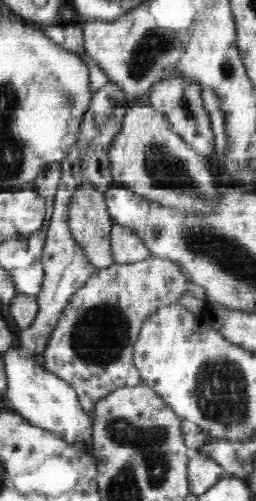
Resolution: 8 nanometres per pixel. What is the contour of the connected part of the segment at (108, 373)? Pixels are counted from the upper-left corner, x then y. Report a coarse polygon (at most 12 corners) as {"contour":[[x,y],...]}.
{"contour":[[179,261],[98,270],[31,357],[90,416],[141,384],[134,347],[157,307],[207,291]]}

